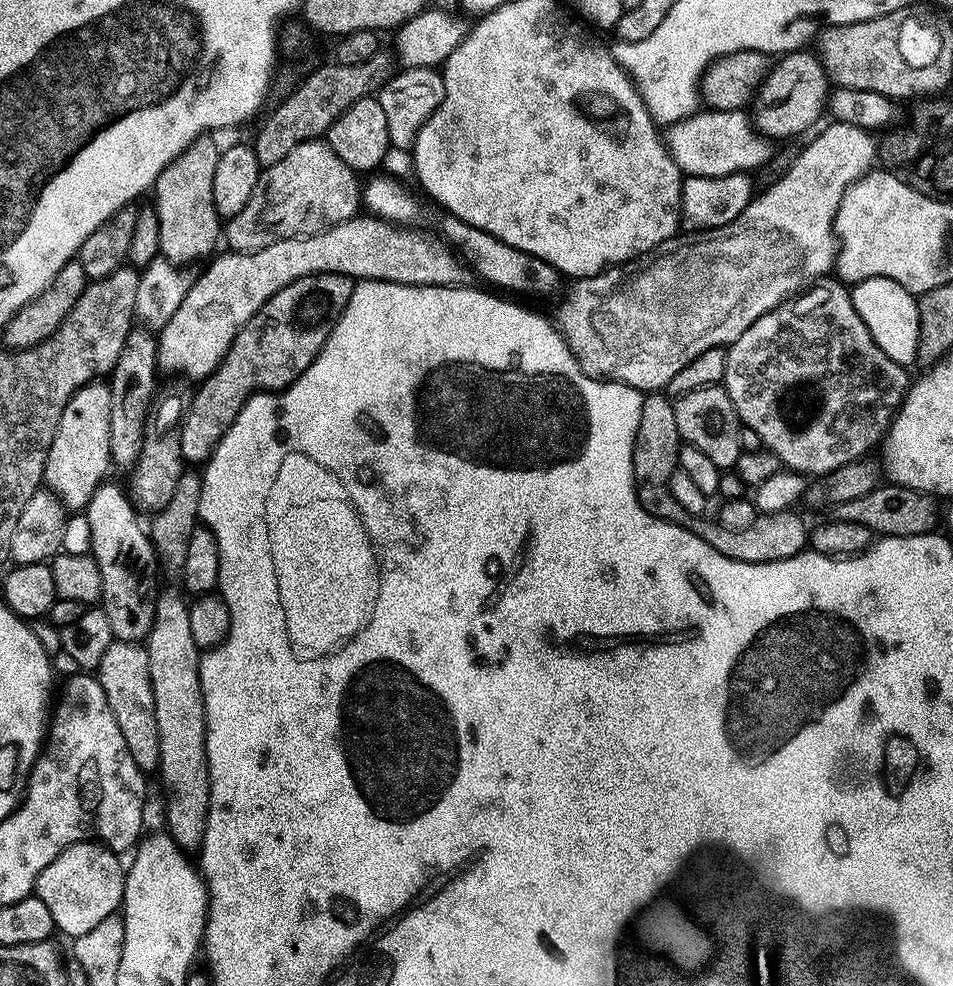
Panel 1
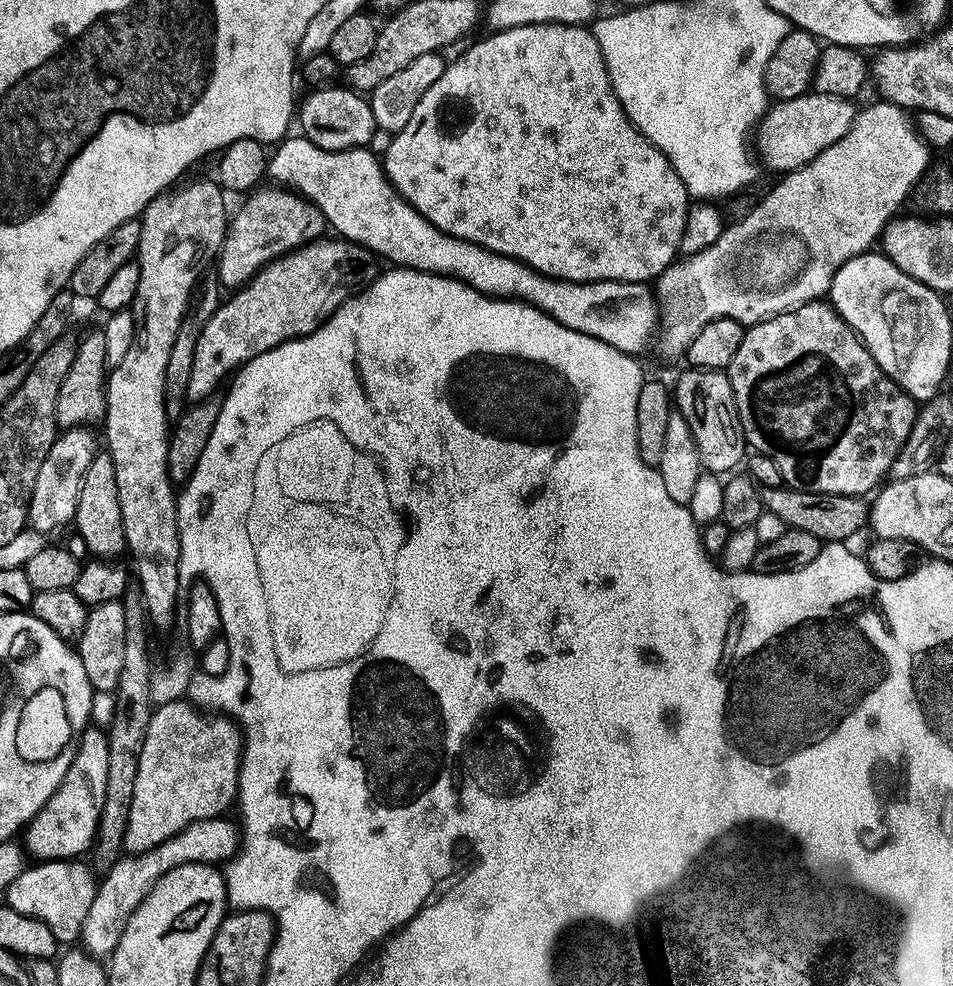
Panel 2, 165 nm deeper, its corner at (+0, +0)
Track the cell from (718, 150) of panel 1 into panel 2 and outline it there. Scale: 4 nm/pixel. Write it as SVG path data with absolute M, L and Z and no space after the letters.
M809 90L803 96L775 101L754 129L754 152L759 163L775 174L787 174L806 166L826 146L834 146L856 121L857 105L843 96L831 96Z

